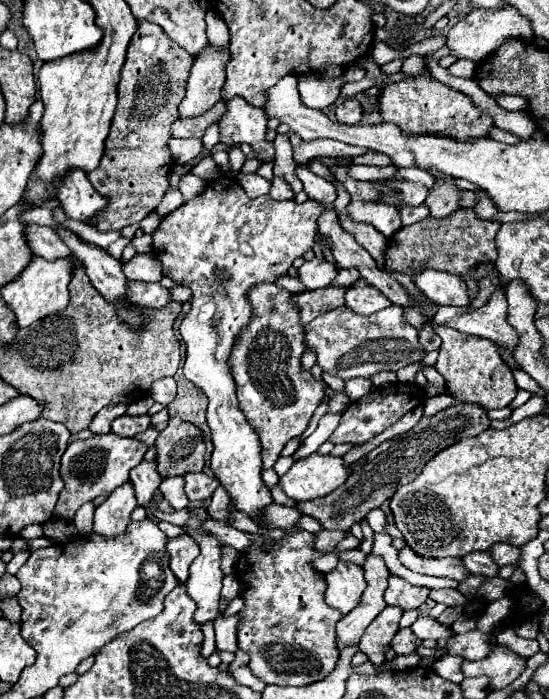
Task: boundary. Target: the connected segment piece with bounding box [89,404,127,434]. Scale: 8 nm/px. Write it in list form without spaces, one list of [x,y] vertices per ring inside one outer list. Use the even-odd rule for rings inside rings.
[[[111,404],[111,406],[105,406],[101,408],[95,416],[93,416],[93,422],[89,424],[89,430],[95,432],[95,434],[103,434],[103,432],[111,432],[111,422],[125,414],[125,404]]]

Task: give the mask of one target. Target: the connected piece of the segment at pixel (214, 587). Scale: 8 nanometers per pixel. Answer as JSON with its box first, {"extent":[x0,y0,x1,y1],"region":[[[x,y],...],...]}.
{"extent":[185,518,221,624],"region":[[[191,518],[185,524],[185,530],[197,540],[197,544],[201,546],[201,554],[193,560],[191,568],[189,568],[189,578],[185,582],[187,594],[197,602],[197,610],[193,620],[197,624],[207,624],[207,622],[215,622],[217,616],[221,614],[219,610],[219,602],[221,602],[221,544],[213,538],[207,536],[199,530],[201,522],[197,522],[197,518]]]}

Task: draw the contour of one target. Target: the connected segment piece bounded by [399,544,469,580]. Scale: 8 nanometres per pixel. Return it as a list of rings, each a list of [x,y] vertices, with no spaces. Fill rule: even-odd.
[[[407,544],[399,550],[399,560],[405,568],[419,574],[427,574],[427,576],[443,576],[453,580],[463,580],[469,576],[469,572],[463,568],[459,558],[441,558],[441,560],[421,558]]]

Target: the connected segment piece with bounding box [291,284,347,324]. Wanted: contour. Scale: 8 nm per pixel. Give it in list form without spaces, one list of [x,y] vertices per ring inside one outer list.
[[[325,286],[319,290],[305,290],[305,292],[297,292],[291,296],[291,304],[299,310],[301,314],[301,322],[307,324],[311,322],[315,316],[329,312],[333,308],[339,308],[345,304],[343,300],[343,292],[347,288],[339,288],[339,286]]]

